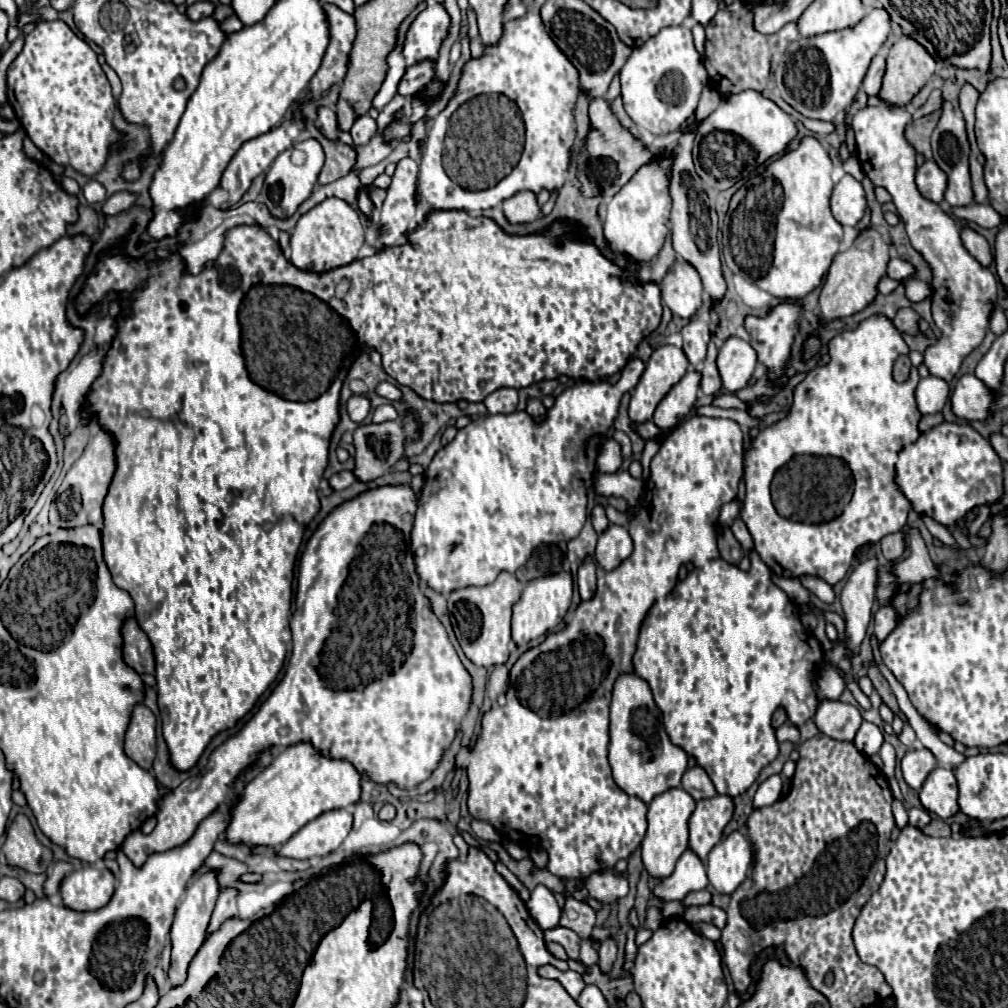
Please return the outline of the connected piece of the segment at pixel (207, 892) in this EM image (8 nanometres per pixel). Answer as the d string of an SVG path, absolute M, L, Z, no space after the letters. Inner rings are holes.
M211 869L207 873L201 873L197 879L193 879L185 891L185 897L181 899L177 913L175 913L175 921L171 927L171 943L173 943L173 953L171 953L171 969L169 969L169 979L171 985L179 985L187 979L187 969L189 963L193 961L193 957L197 955L197 951L203 947L205 939L207 939L207 927L211 921L211 913L215 909L217 897L219 897L219 871Z

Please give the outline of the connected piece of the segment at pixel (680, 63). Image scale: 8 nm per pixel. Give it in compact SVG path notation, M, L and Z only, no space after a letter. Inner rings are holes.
M683 25L665 27L643 47L633 49L631 57L621 69L621 95L625 111L641 129L647 129L653 135L677 131L695 113L695 91L701 91L707 81L709 77L701 55L693 47L691 31ZM685 77L691 77L691 89L687 89Z

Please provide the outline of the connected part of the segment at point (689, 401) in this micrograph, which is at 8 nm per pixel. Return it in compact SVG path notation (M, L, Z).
M695 369L687 371L685 377L659 403L653 415L653 423L659 429L671 429L677 423L681 423L695 409L699 387L701 387L701 373Z

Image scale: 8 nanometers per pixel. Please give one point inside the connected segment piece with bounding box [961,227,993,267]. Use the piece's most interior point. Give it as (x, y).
(976, 244)

